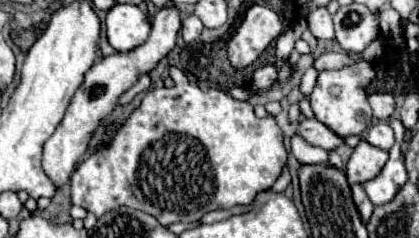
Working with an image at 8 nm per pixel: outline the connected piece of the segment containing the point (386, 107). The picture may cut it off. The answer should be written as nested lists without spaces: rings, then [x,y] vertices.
[[[373,93],[373,95],[369,95],[369,105],[373,109],[373,117],[377,117],[381,121],[391,117],[393,111],[395,111],[395,99],[389,93]]]

